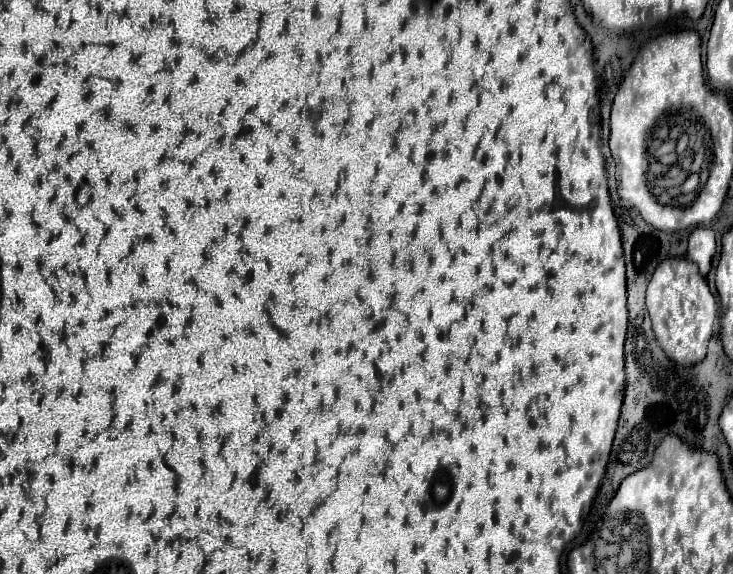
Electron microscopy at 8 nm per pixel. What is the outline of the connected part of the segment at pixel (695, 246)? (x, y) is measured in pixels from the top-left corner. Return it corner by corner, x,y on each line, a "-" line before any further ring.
696,227
692,233
690,233
690,239
688,239
688,259
692,259
698,267
700,267
700,273
706,277
712,269
712,257
716,255
716,235
710,227

